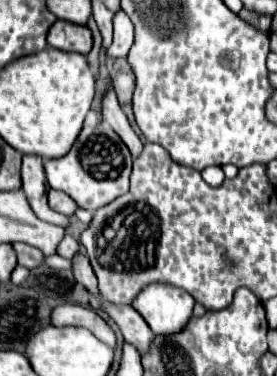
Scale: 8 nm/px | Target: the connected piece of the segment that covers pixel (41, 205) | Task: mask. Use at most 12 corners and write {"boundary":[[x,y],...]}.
{"boundary":[[22,157],[22,189],[32,211],[66,227],[68,217],[48,205],[44,161]]}

